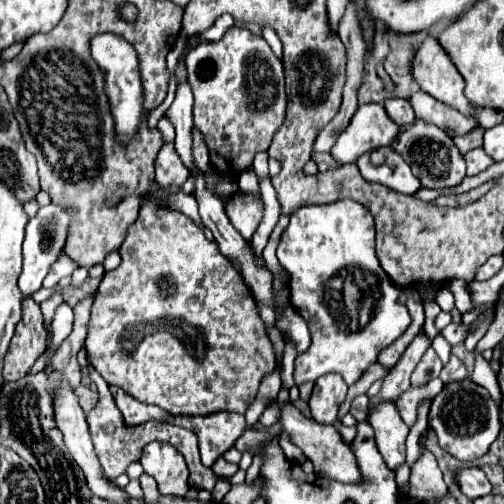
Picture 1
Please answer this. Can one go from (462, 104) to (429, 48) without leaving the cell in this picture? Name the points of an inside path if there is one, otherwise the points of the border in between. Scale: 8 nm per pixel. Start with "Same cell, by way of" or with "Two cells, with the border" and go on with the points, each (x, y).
Same cell, by way of (432, 66)

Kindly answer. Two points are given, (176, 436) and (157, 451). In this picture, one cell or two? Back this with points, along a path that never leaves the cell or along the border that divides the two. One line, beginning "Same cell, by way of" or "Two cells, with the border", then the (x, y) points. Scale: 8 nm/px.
Two cells, with the border (140, 461), (143, 448), (150, 442), (163, 441), (170, 444), (174, 449), (183, 454), (187, 461), (187, 466), (190, 470), (190, 488)

